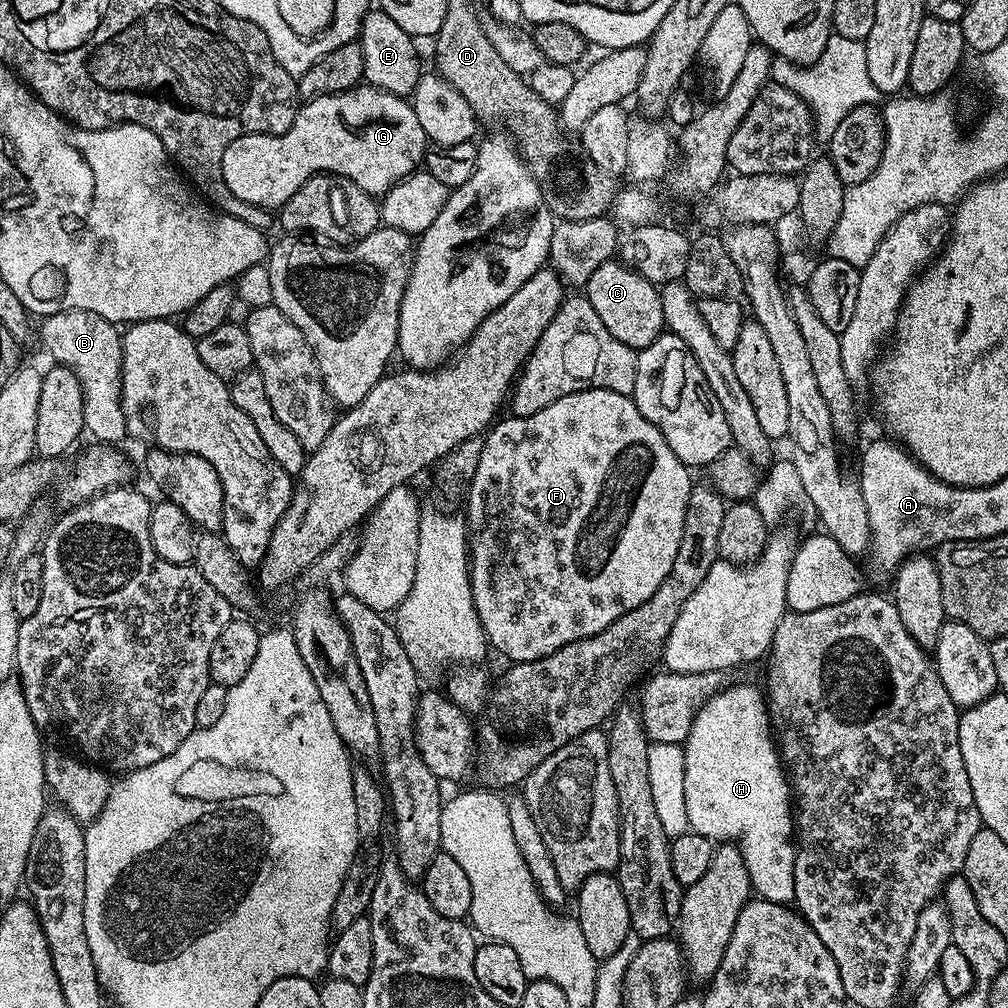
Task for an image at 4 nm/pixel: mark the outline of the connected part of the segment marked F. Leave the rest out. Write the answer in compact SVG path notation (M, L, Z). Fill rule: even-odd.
M591 388L566 394L558 398L558 402L550 402L546 410L538 410L538 414L509 415L507 419L504 421L501 419L483 437L484 445L478 448L476 468L470 477L472 485L469 488L467 485L466 488L466 496L468 492L466 519L467 531L470 533L472 593L478 618L482 622L482 630L489 645L495 651L497 648L512 664L522 664L553 656L564 646L570 646L574 642L604 632L606 626L618 622L618 618L642 606L651 598L654 590L662 586L666 574L670 574L674 558L678 558L678 546L682 542L682 530L686 522L686 510L690 502L694 477L688 465L680 461L674 450L670 450L666 438L662 438L662 434L649 420L642 418L632 397L623 396L614 390Z

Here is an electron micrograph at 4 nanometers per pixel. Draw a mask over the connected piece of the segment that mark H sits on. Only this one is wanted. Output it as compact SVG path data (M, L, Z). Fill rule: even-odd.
M736 684L733 688L717 691L716 695L703 704L700 713L694 718L694 726L688 739L682 745L684 749L684 765L686 766L686 816L691 831L713 842L735 842L744 859L750 878L752 879L752 891L759 899L769 900L775 904L791 905L796 899L794 894L794 858L796 857L796 845L794 843L794 797L792 785L786 775L786 769L780 759L780 749L776 743L772 718L766 703L766 696L752 684Z

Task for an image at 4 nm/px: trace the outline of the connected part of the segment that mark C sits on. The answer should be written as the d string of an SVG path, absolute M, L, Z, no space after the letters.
M619 259L602 262L602 266L590 274L582 292L588 297L590 306L594 306L598 318L602 318L606 330L610 330L618 342L626 342L626 346L637 350L645 348L666 331L660 288L633 268L627 268Z

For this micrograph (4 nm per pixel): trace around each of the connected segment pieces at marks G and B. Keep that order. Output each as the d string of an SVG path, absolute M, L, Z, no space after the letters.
M357 86L348 92L334 92L331 96L318 96L309 99L296 113L294 126L290 126L290 130L286 130L281 136L254 134L230 142L230 146L226 146L226 154L222 154L222 178L226 178L226 186L230 186L232 193L238 198L242 198L242 202L250 202L254 206L262 206L269 210L280 209L287 200L293 197L294 190L298 190L298 186L302 186L302 182L306 182L306 178L321 174L331 174L333 177L349 180L362 186L362 190L366 190L372 196L383 198L400 180L405 180L410 173L417 171L423 165L429 147L430 141L427 134L422 130L422 122L418 122L418 114L414 114L411 103L405 97L395 96L381 88Z
M66 310L65 312L59 312L53 316L43 317L41 328L38 328L38 334L40 330L40 340L44 343L44 348L53 356L57 365L63 366L71 370L72 373L78 378L78 382L82 386L82 394L84 395L84 432L87 435L92 435L93 441L101 444L107 444L109 446L119 445L120 439L125 439L128 436L128 427L126 426L126 418L124 417L124 411L122 410L122 402L120 401L120 387L122 386L122 332L117 325L111 324L106 318L102 318L98 314L94 314L90 310Z

